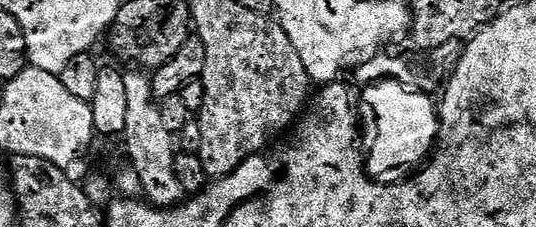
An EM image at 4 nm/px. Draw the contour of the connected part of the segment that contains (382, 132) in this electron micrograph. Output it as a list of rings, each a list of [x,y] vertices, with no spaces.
[[[393,81],[368,83],[365,87],[365,100],[375,104],[379,112],[379,133],[370,141],[373,150],[371,168],[386,170],[391,164],[404,164],[406,160],[415,160],[415,156],[428,158],[439,138],[439,116],[431,116],[431,104],[417,95],[414,87],[395,88]]]

